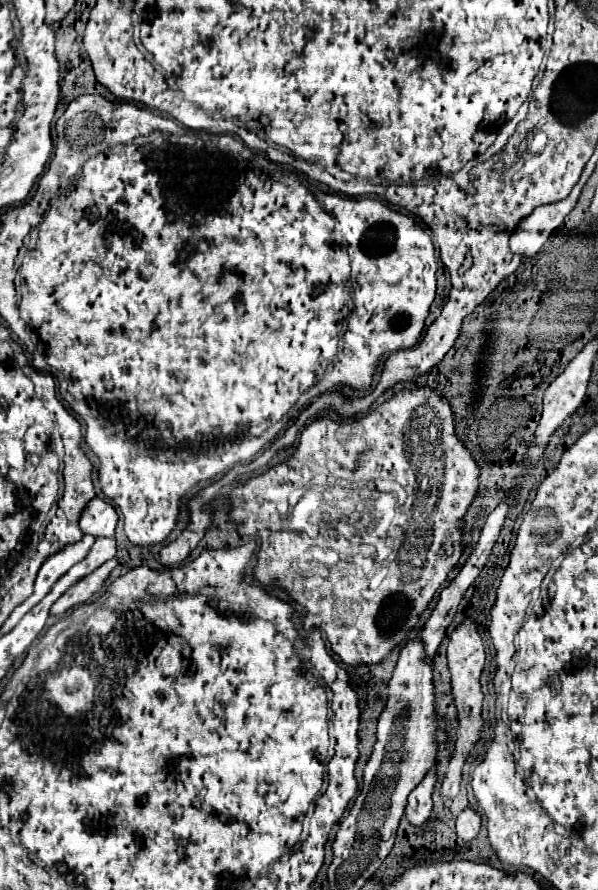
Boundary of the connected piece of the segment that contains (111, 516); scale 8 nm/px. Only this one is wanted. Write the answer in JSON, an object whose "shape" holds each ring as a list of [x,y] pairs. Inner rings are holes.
{"shape":[[[94,497],[86,505],[86,511],[82,511],[80,529],[82,533],[94,535],[94,537],[114,537],[116,521],[118,521],[118,515],[114,507],[108,501]]]}

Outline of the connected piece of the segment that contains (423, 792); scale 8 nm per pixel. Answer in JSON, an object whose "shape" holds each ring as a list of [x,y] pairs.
{"shape":[[[436,767],[426,773],[422,783],[408,795],[408,805],[406,805],[406,817],[412,825],[422,825],[428,821],[432,815],[432,791],[436,785]]]}

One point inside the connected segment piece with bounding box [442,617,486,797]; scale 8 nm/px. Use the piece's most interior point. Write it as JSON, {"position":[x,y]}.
{"position":[466,657]}

